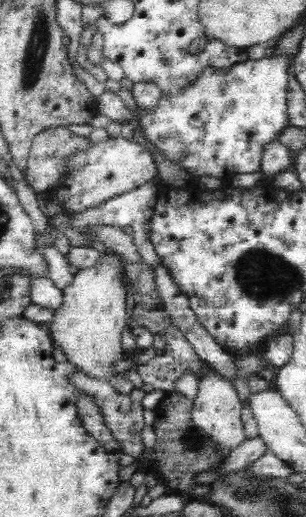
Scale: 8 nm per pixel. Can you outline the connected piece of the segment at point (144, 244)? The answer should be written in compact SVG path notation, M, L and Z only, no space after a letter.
M151 179L149 182L138 186L132 191L121 193L94 208L86 209L84 213L78 213L76 217L68 217L67 224L70 228L74 229L74 231L82 229L82 226L85 225L109 225L120 229L122 227L132 227L133 242L136 244L136 250L138 250L138 256L140 256L139 261L146 264L155 277L155 269L159 259L150 241L149 233L152 209L154 209L154 205L156 205L156 199L158 199L159 192L160 179Z

